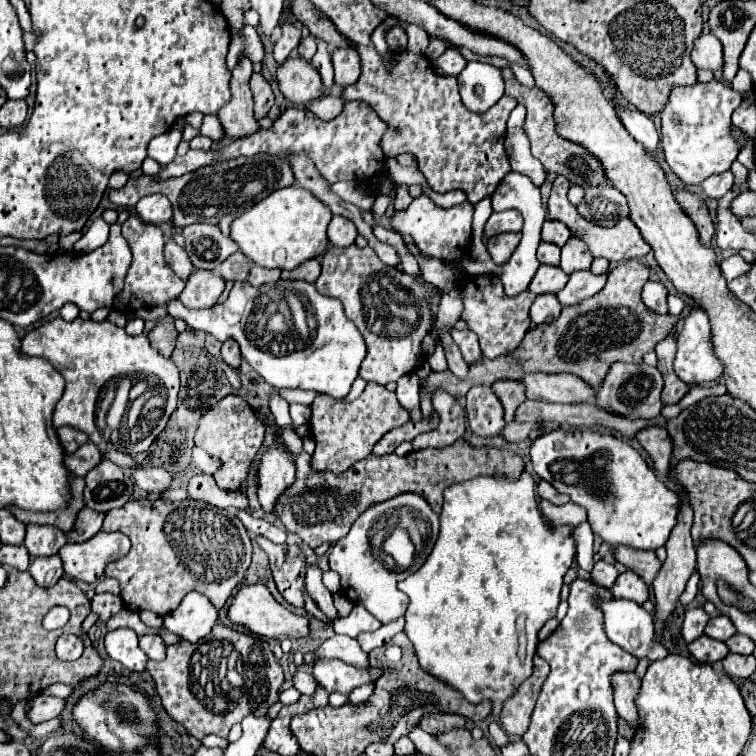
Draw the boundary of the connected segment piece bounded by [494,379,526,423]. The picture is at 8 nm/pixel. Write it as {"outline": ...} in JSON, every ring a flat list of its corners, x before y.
{"outline":[[496,381,494,383,494,393,498,395,502,407,504,407,504,419,506,423,512,421,514,417,514,411,520,403,524,403,524,385,520,381]]}

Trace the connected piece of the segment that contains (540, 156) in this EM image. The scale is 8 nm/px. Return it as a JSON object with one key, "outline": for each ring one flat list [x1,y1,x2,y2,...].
{"outline":[[502,67,500,71,502,71,502,79,506,83,506,95,512,95,518,103,522,103,526,107,524,133,530,139,532,155,544,165,546,173,564,175,572,185,582,185,582,187,590,187,590,183,608,185,608,179,604,175,604,167,600,167,600,161,594,155,588,155,588,151,584,151,584,147,580,147,578,143,572,143,570,139,564,139,558,135,552,99,548,99,548,95,544,95,544,91,540,91,538,87,528,89,528,87,520,85,510,67]]}

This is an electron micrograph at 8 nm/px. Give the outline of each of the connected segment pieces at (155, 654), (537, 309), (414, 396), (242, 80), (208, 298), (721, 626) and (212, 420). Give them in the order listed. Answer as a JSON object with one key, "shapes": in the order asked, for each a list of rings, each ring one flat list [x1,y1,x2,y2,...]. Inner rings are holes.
{"shapes":[[[158,635,139,636,139,646,148,655,148,659,162,661,164,655,166,655,166,643]],[[538,295,532,309,530,309,532,323,540,325,540,323,554,321,556,317,560,317,560,309,562,309,562,305,556,299,556,295]],[[408,373,398,381,396,397,398,397,400,405,410,411,412,421,422,419,422,413,418,407,418,403,420,403,420,377,416,373]],[[242,57,236,69,232,71,232,81,230,81,232,99,228,105,224,105,218,111,222,129,230,139,246,137,260,131,260,125,256,123,252,113,254,105,252,105,252,93,248,87,250,75,252,75,252,63,246,57]],[[194,271,186,281,186,289,176,299,188,309,206,309,216,303,222,291,224,279,216,271]],[[718,615,718,617,714,617,714,619,708,621,704,633,706,633,708,637,712,637,712,639,728,641,728,639,736,633,736,627,734,627,734,623,730,621,730,617,726,617,726,615]],[[226,395,220,399,220,403,208,407,200,419,200,429,194,435,194,443,208,451,212,457,220,459,220,469,214,473,214,479,218,487,236,491,240,485,248,479,248,471,252,467,252,461,256,453,260,451,264,441,264,425,260,425,260,419,254,415,252,407,240,397,240,395]]]}

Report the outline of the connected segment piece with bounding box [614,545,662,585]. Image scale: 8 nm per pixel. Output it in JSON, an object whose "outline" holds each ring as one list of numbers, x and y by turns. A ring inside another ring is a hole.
{"outline":[[620,545,620,547,614,547,614,555,626,569,632,569,648,585,652,585,652,581,660,573,660,565,662,563,658,561,654,551,638,551,638,549]]}

